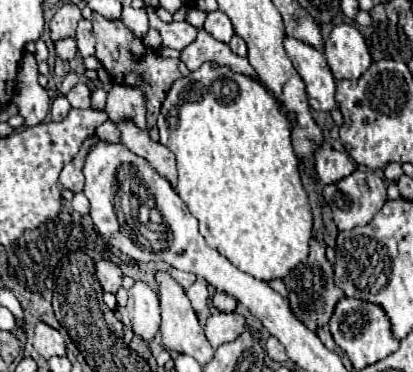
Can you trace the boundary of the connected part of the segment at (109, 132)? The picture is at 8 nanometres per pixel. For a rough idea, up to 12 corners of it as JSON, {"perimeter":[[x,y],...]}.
{"perimeter":[[112,120],[96,128],[96,136],[108,144],[120,144],[122,134]]}

